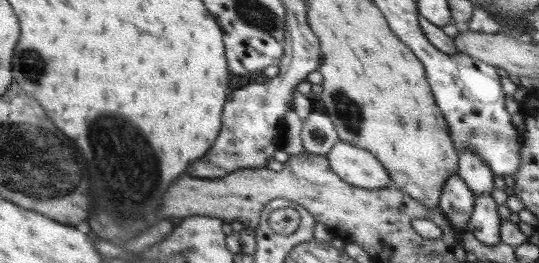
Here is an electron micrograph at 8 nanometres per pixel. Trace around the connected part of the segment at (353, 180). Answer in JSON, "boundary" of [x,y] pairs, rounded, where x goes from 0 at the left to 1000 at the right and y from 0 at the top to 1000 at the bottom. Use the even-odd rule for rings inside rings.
{"boundary":[[[629,532],[603,593],[614,646],[631,677],[672,719],[714,719],[725,677],[711,624],[677,567]]]}

